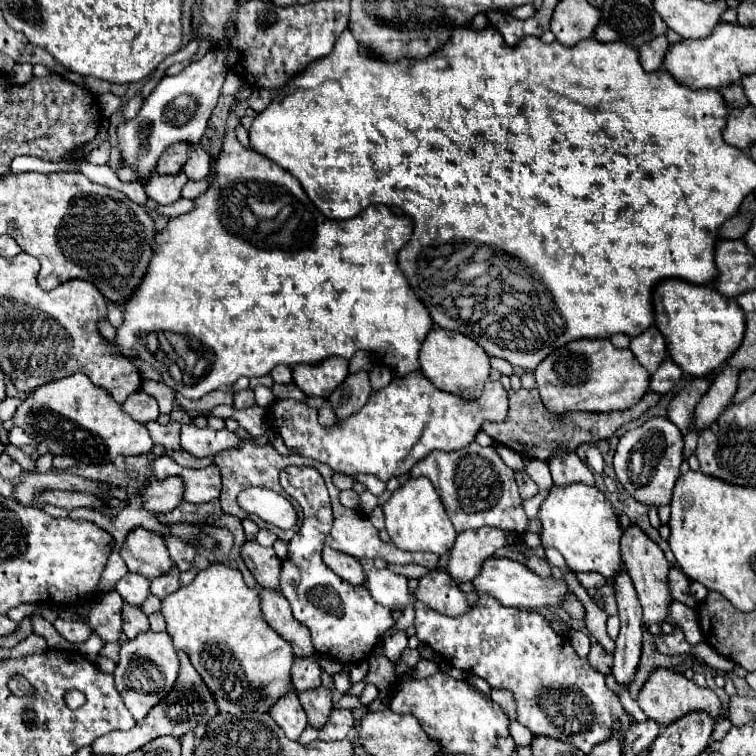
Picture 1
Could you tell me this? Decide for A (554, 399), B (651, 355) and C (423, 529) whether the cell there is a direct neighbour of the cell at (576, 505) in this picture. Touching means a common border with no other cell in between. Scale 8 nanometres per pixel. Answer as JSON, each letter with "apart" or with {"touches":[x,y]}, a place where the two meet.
{"A":"apart","B":"apart","C":"apart"}

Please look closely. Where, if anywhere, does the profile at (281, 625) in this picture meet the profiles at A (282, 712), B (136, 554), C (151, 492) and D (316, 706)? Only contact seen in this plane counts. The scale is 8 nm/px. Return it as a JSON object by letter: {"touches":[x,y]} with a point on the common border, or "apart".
{"A":"apart","B":"apart","C":"apart","D":"apart"}

